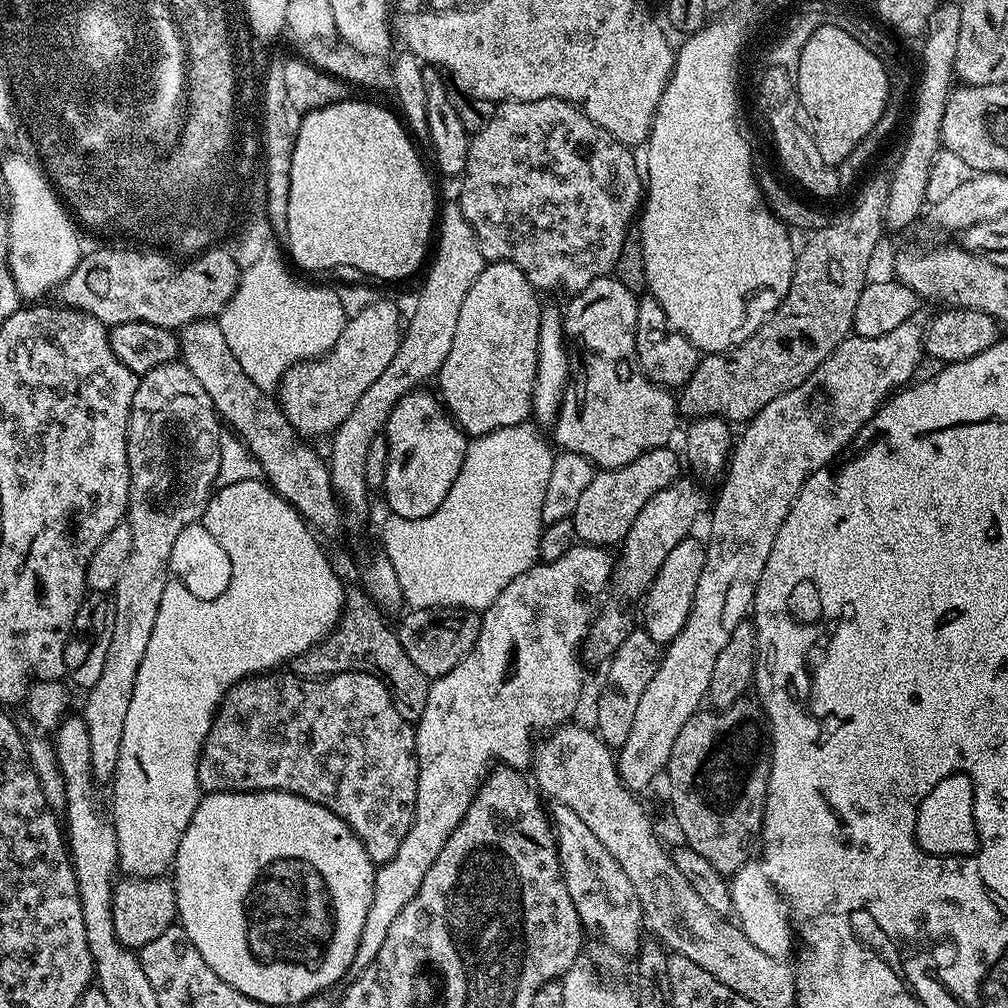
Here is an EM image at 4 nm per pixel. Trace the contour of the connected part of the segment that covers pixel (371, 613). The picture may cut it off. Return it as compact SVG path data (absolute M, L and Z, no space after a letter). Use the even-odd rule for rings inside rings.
M349 587L340 623L325 640L293 658L290 661L290 671L293 676L305 678L337 676L343 672L370 674L388 687L394 710L398 710L402 718L415 722L422 718L422 710L426 710L430 680L422 674L422 670L418 670L418 666L414 666L414 662L410 662L410 658L402 650L402 642L396 637L393 625L388 625L384 616L385 613L376 607L363 587Z

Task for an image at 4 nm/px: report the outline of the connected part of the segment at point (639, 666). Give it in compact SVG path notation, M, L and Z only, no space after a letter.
M643 630L629 631L628 636L618 646L618 650L607 661L608 673L604 676L604 685L600 688L600 697L596 700L595 731L601 740L613 750L618 750L630 738L630 730L634 727L634 713L638 711L638 701L642 698L642 690L650 686L654 674L660 665L662 646L650 638Z

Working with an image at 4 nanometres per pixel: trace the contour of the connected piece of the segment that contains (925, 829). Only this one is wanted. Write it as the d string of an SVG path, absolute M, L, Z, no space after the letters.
M956 772L942 778L916 809L916 844L931 856L971 856L982 843L976 822L977 803L973 777Z

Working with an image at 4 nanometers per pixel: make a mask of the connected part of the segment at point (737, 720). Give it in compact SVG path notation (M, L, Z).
M751 699L739 700L728 708L696 712L678 733L674 750L670 750L666 769L672 816L684 835L683 843L698 850L698 854L707 858L714 870L725 874L734 874L749 863L748 843L759 837L760 829L764 826L766 794L772 765L772 729L768 727L764 709L755 699Z

